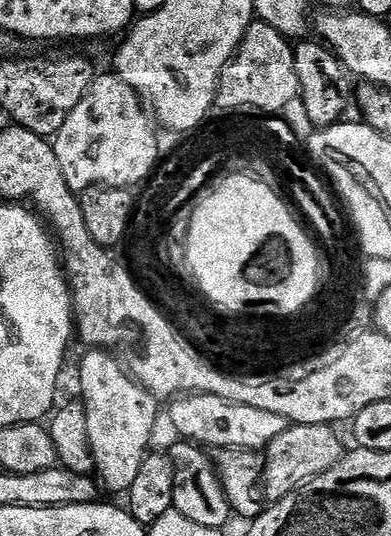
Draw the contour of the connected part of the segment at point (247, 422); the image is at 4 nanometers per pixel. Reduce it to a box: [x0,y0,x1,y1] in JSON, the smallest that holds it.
[170,395,289,451]

